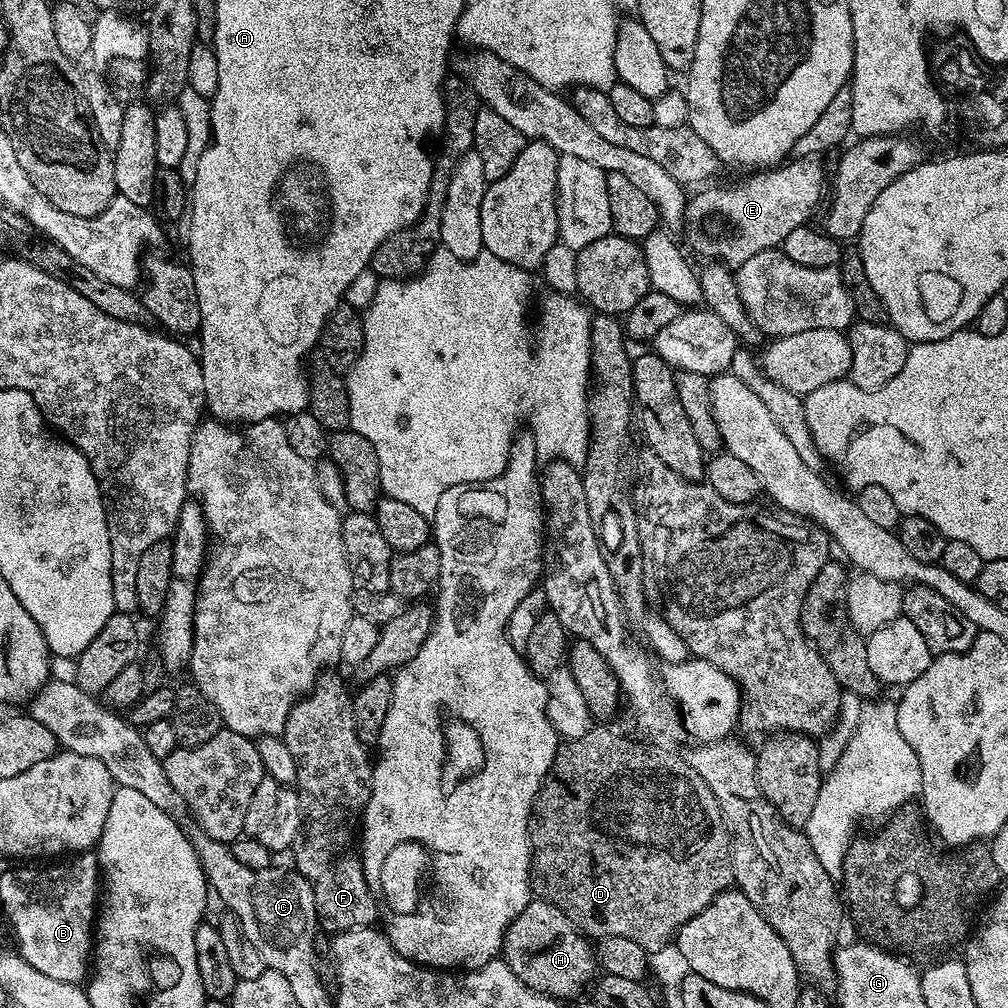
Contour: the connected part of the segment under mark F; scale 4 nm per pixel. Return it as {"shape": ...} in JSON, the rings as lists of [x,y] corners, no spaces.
{"shape":[[[336,670],[321,672],[316,685],[296,701],[286,718],[282,735],[294,757],[294,787],[302,802],[302,826],[294,845],[294,868],[313,888],[319,927],[323,931],[325,928],[328,934],[335,934],[375,925],[378,920],[378,900],[370,882],[364,877],[364,862],[358,851],[358,829],[372,789],[373,761],[370,756],[368,760],[369,749],[354,730],[352,696],[344,689],[344,680]]]}

